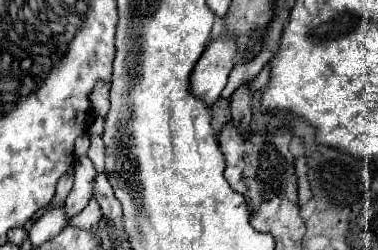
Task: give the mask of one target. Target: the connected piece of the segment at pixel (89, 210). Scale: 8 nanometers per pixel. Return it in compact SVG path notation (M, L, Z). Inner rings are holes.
M91 196L89 204L85 206L85 210L83 210L79 216L75 216L75 218L71 220L71 226L77 226L77 228L85 228L85 230L97 232L101 218L103 218L103 216L101 216L99 204L95 204L95 202L93 202L93 196Z

